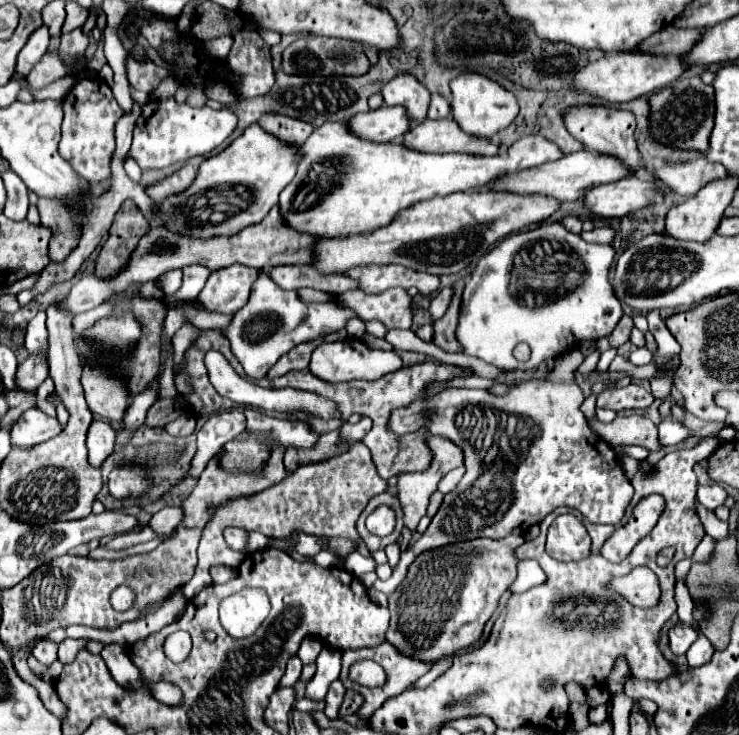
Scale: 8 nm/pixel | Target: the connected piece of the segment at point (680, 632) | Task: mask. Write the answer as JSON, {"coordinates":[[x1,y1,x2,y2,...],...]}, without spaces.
{"coordinates":[[678,623,672,631,670,631,670,649,674,655,684,655,688,651,688,647,698,639,698,631,684,627,682,623]]}

